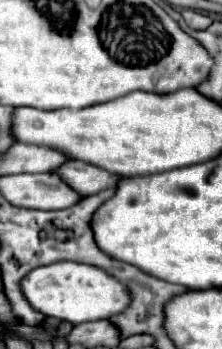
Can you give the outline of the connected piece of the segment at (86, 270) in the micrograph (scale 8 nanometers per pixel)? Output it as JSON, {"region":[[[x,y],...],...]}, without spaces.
{"region":[[[70,260],[54,262],[32,270],[22,280],[22,292],[30,300],[30,304],[44,316],[56,316],[72,324],[112,318],[124,312],[126,306],[130,304],[130,292],[118,278],[106,274],[98,266]]]}

